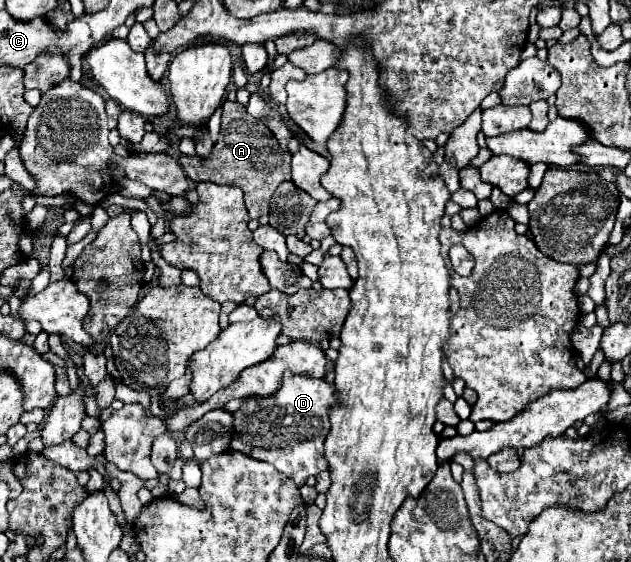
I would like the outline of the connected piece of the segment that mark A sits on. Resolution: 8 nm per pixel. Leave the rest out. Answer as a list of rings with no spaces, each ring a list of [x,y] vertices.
[[[224,101],[222,103],[222,131],[220,139],[214,145],[214,151],[208,159],[202,161],[202,157],[194,155],[180,155],[180,165],[186,171],[188,179],[200,183],[200,181],[212,181],[220,185],[236,185],[244,191],[244,201],[248,207],[248,213],[252,219],[258,219],[262,215],[268,215],[270,197],[274,195],[276,187],[290,179],[290,159],[292,155],[282,151],[278,147],[278,141],[274,139],[274,133],[260,123],[260,119],[254,119],[248,115],[246,107],[240,103]]]

